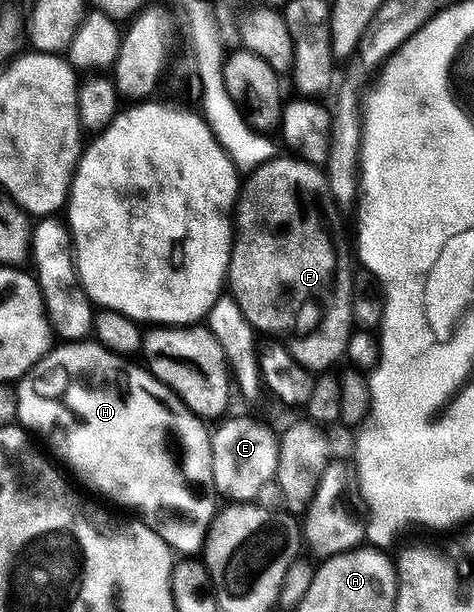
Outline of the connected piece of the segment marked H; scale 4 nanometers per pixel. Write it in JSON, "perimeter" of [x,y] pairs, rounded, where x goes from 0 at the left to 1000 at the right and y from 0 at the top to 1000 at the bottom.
{"perimeter":[[[194,552],[120,560],[116,567],[101,574],[99,578],[40,621],[38,632],[34,634],[34,642],[38,644],[38,676],[34,678],[34,685],[40,698],[57,703],[61,708],[74,709],[86,721],[93,717],[95,722],[118,737],[120,747],[116,745],[116,750],[124,753],[154,779],[160,776],[162,781],[171,784],[167,789],[175,792],[179,799],[196,797],[196,801],[205,804],[205,807],[200,806],[205,812],[222,810],[222,814],[211,814],[217,814],[222,819],[238,817],[241,822],[255,824],[262,830],[281,830],[281,833],[287,835],[281,838],[302,845],[308,855],[363,894],[365,904],[386,905],[390,910],[405,912],[428,897],[439,861],[447,856],[447,845],[454,843],[460,835],[460,822],[456,824],[456,817],[460,819],[460,806],[451,794],[451,768],[447,766],[447,716],[443,699],[432,688],[405,675],[331,614],[323,614],[310,600],[297,598],[293,593],[289,593],[291,596],[278,593],[287,592],[272,592],[264,583],[251,582],[247,575],[236,575],[224,565],[203,560],[200,554]]]}

